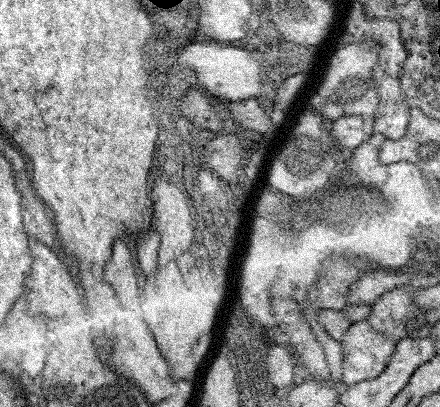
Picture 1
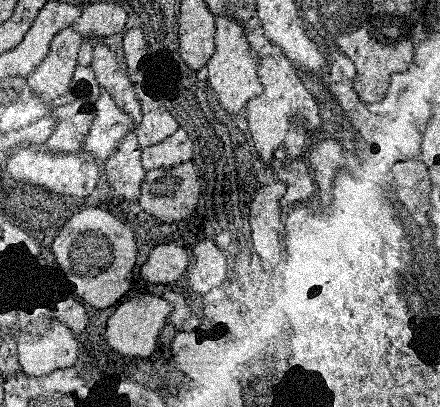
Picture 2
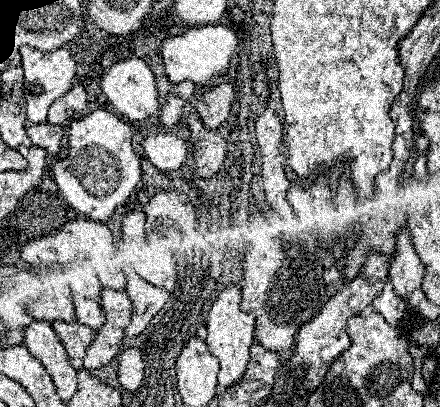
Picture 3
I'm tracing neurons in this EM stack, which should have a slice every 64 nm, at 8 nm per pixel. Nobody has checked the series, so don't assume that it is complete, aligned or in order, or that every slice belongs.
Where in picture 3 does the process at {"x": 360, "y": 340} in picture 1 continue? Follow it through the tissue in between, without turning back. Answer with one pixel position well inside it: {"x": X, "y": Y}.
{"x": 40, "y": 341}

